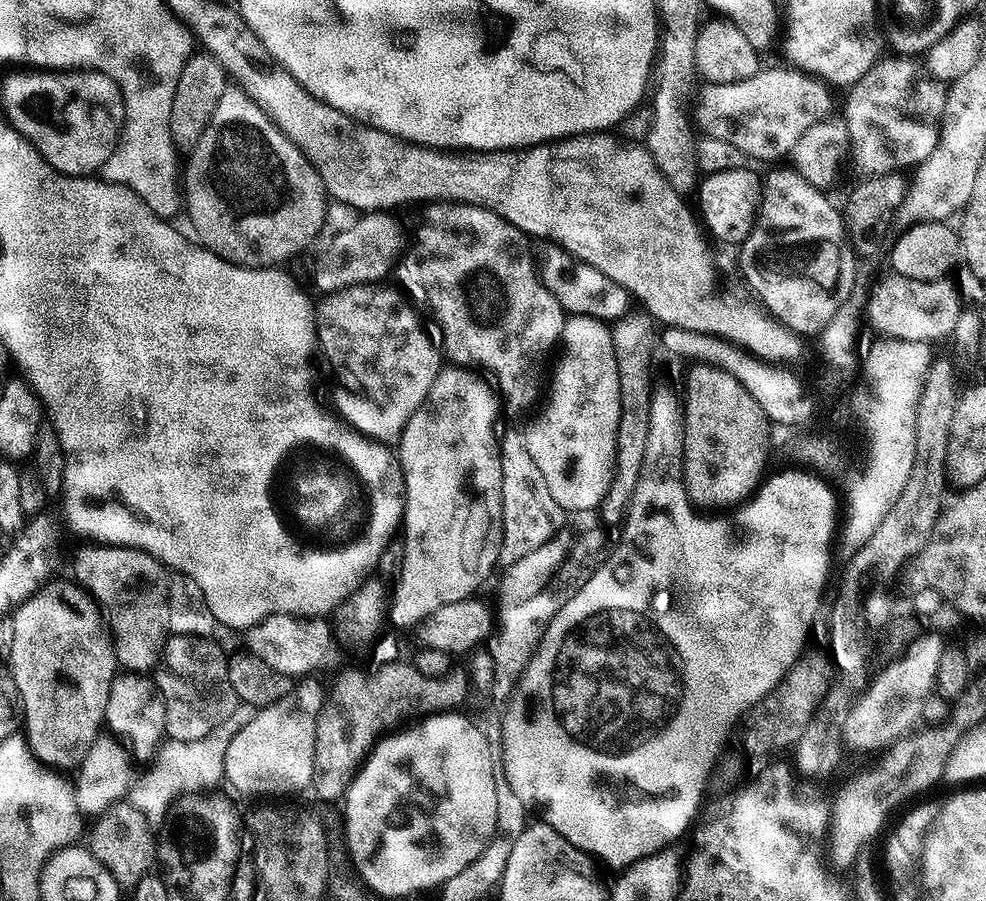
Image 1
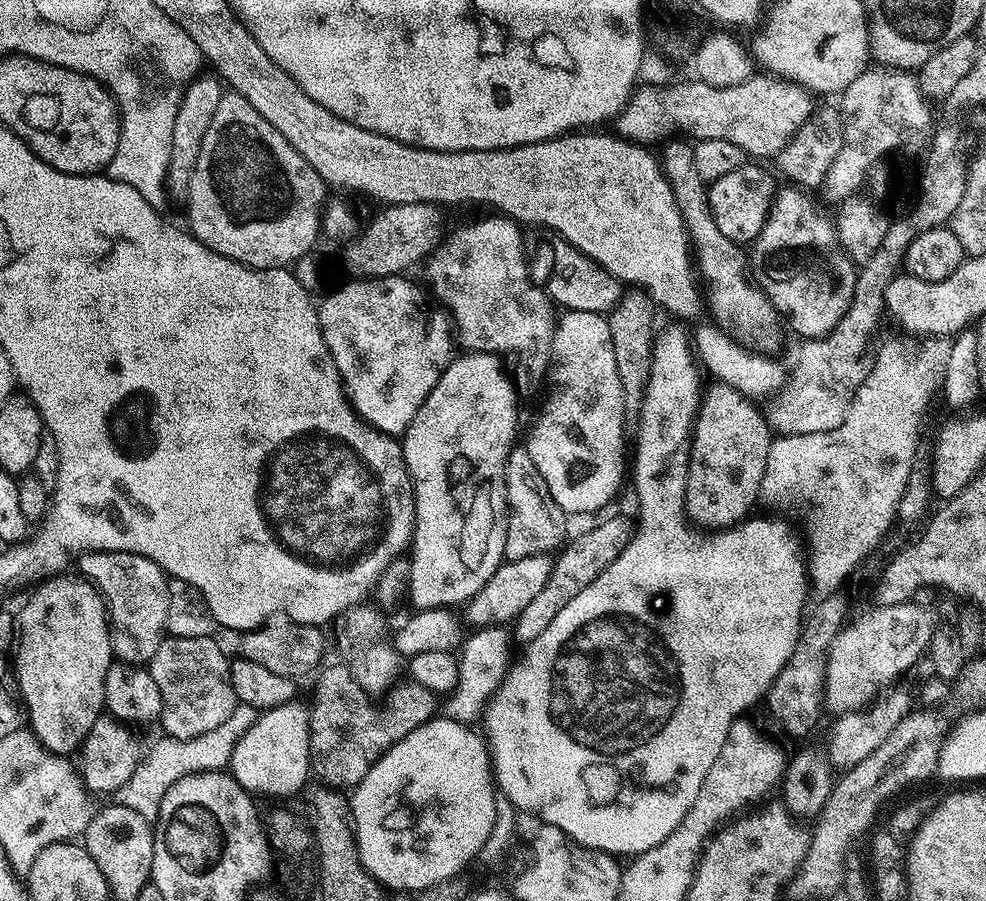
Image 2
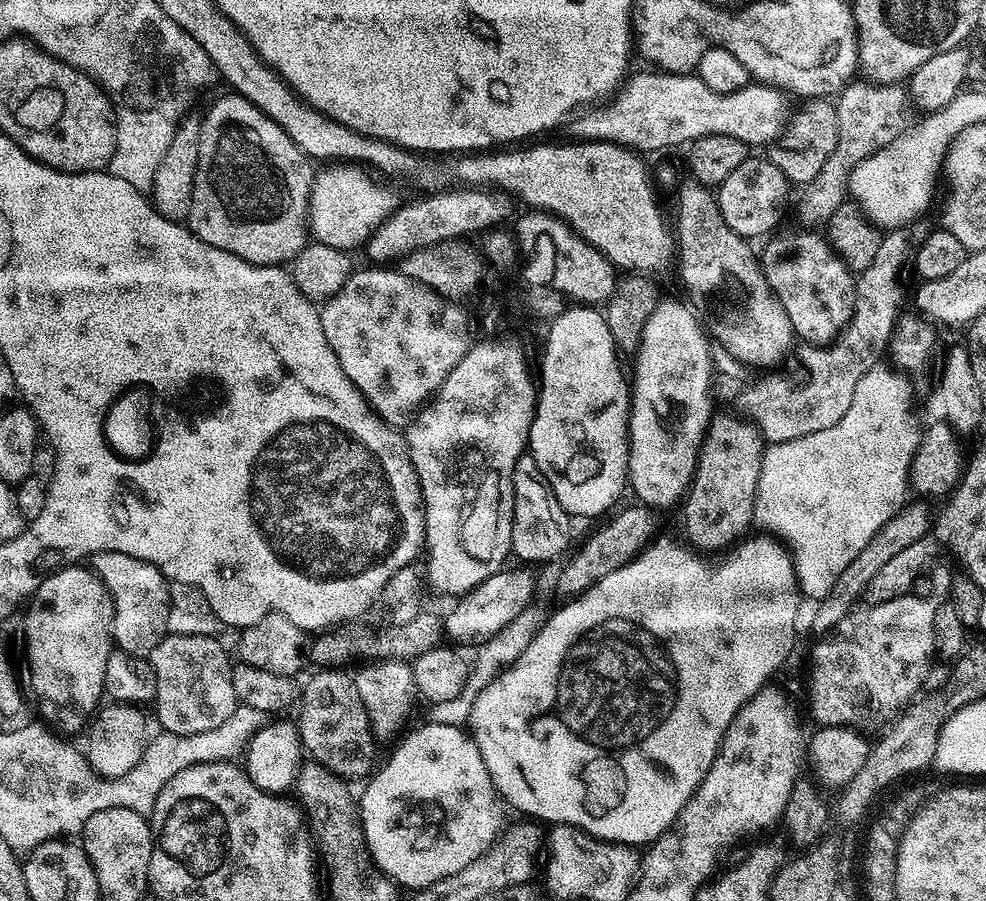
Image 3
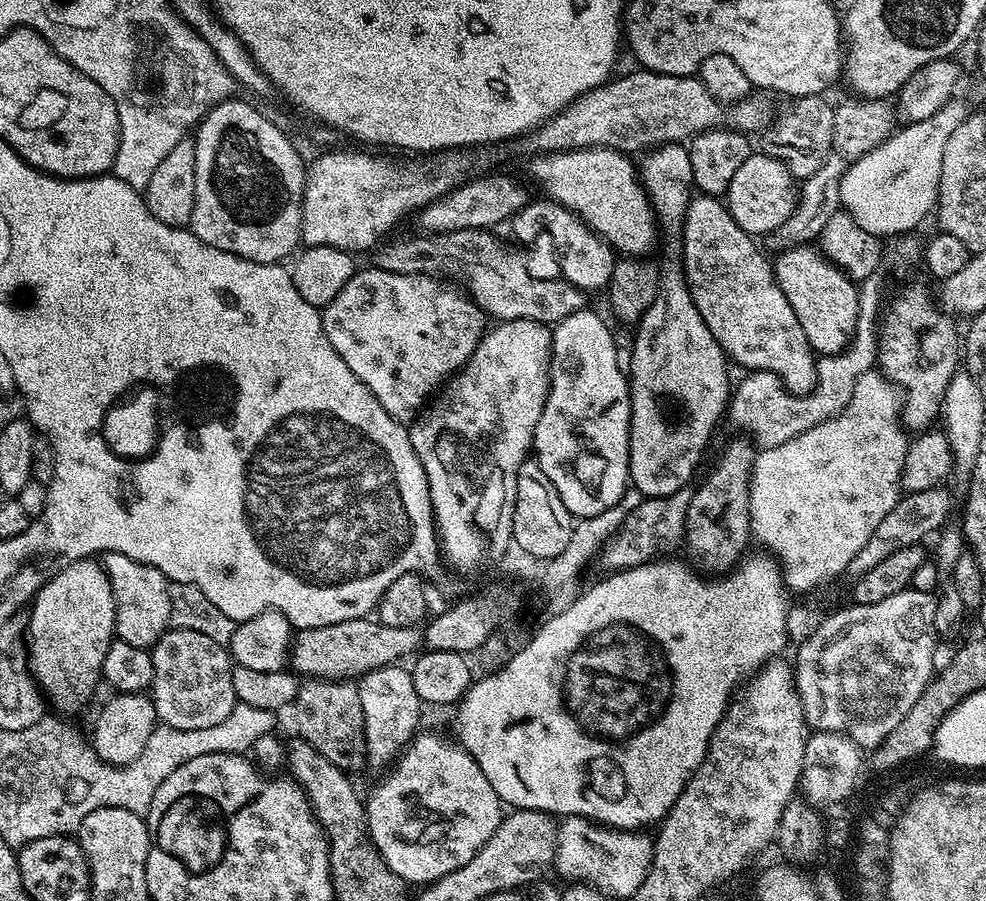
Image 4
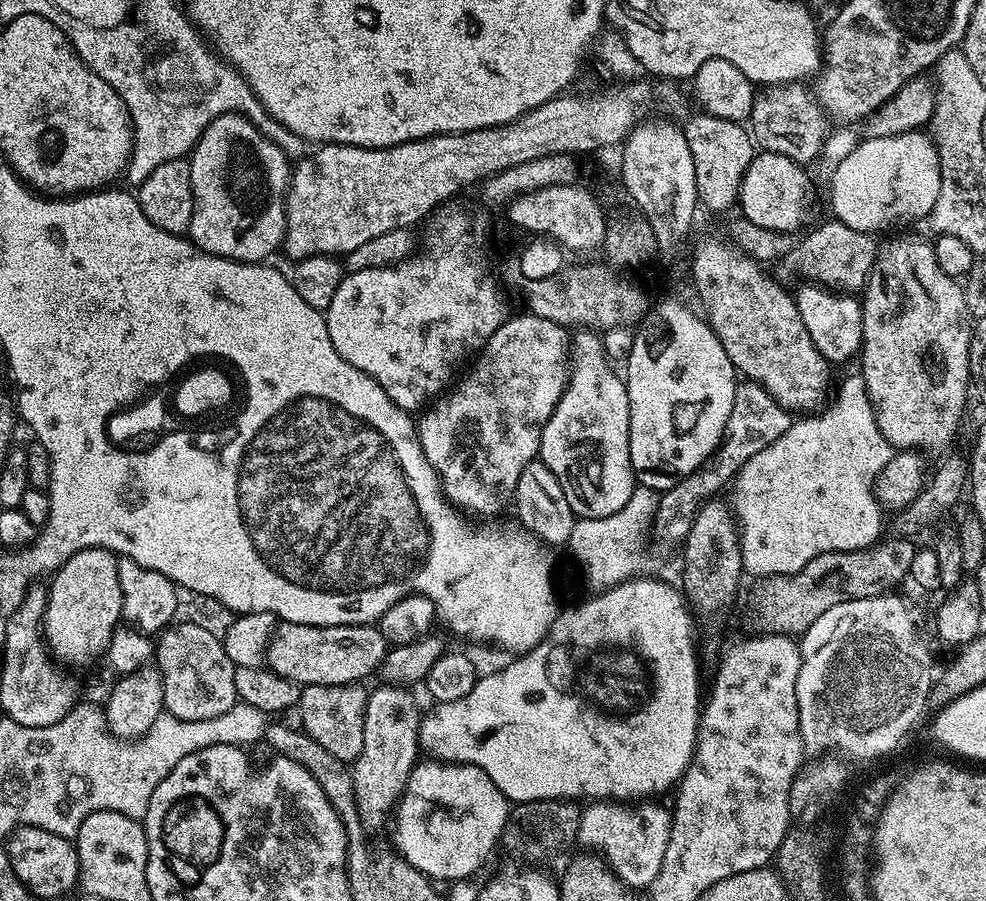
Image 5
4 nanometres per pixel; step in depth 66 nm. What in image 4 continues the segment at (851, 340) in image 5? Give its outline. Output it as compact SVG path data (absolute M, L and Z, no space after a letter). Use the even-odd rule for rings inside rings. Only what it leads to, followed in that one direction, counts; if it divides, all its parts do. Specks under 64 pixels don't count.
M799 244L797 248L787 248L779 253L774 260L774 273L776 285L790 302L790 310L794 310L798 326L802 326L808 339L808 346L813 353L820 356L835 356L844 349L852 339L852 331L856 328L858 318L858 288L854 281L839 268L835 268L819 247L806 244Z

